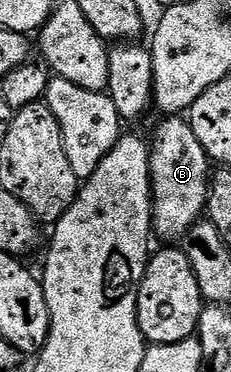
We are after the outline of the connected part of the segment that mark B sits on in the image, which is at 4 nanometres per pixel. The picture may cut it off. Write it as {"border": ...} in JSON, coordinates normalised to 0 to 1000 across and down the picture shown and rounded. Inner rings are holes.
{"border":[[[714,317],[654,363],[645,470],[662,519],[658,621],[732,651],[745,634],[797,637],[835,602],[874,589],[905,546],[913,433],[879,403],[844,349],[801,317]]]}

